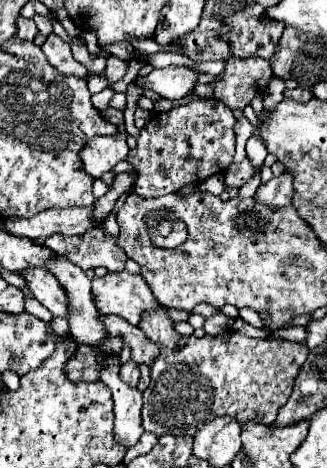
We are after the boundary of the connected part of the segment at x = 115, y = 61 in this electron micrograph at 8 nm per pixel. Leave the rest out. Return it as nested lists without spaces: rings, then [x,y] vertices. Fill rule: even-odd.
[[[108,57],[108,67],[106,67],[104,73],[106,73],[106,79],[108,79],[110,85],[122,81],[126,71],[128,71],[128,63],[126,61],[122,61],[118,57]]]

